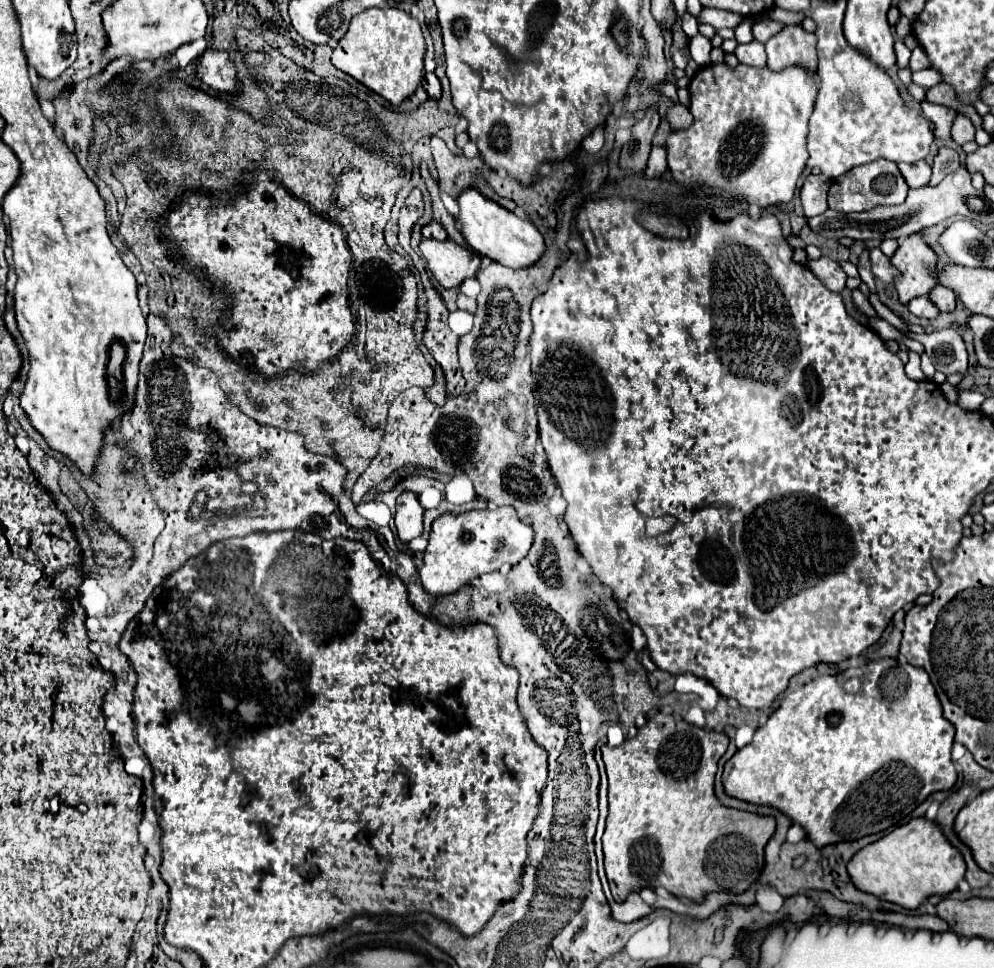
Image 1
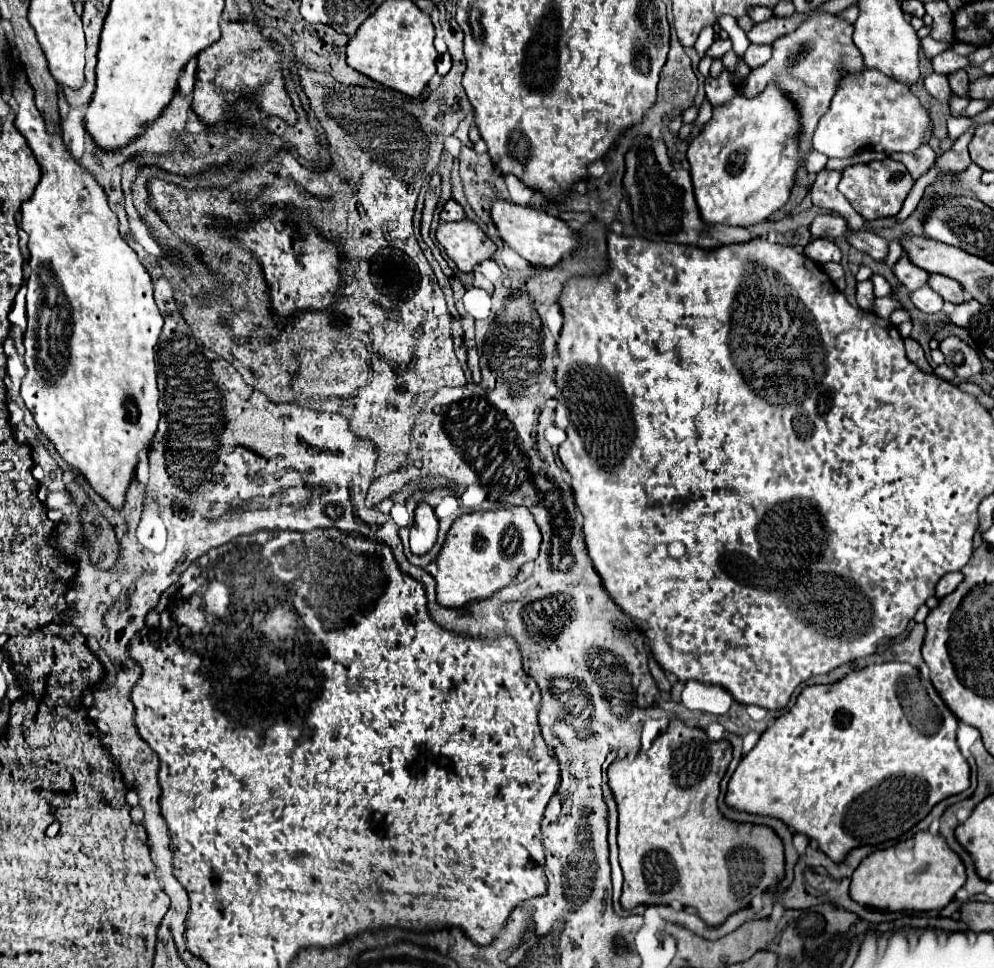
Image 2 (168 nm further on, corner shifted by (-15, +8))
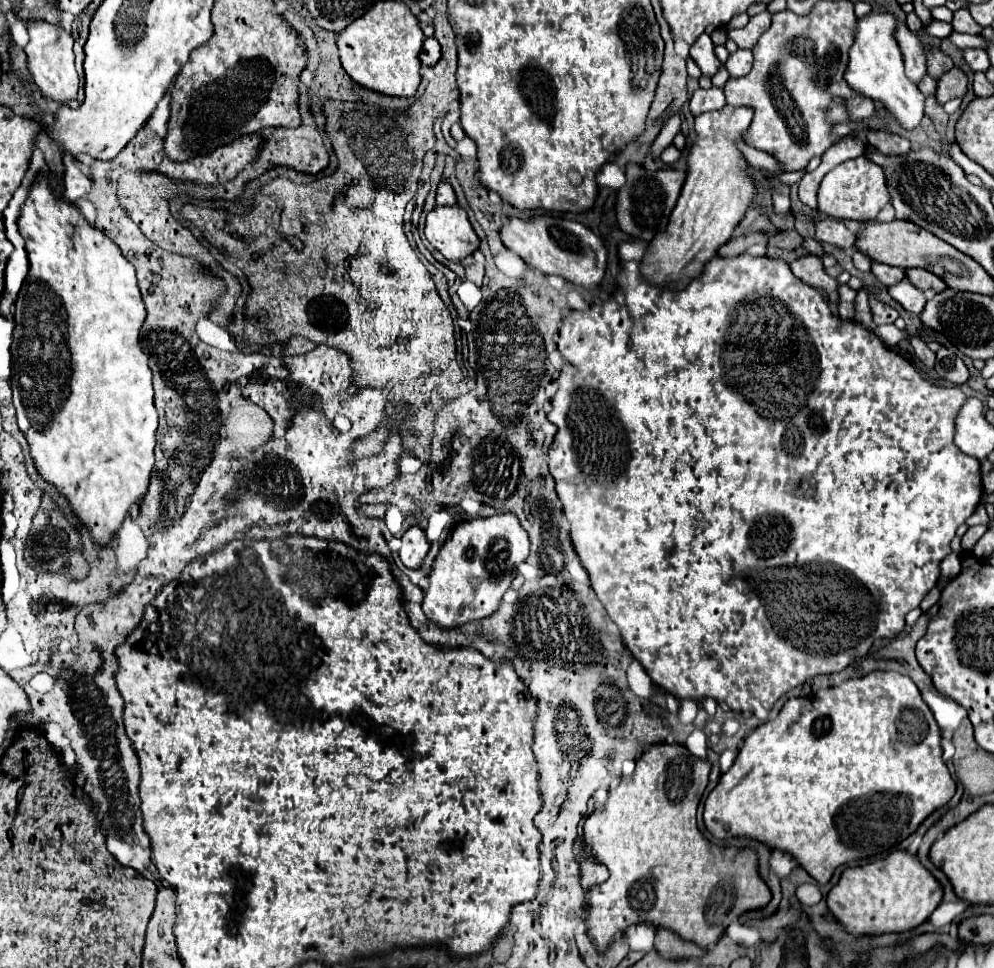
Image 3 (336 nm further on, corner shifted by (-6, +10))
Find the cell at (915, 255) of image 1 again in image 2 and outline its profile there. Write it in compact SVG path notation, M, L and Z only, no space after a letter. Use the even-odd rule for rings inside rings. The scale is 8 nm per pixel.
M905 255L895 263L893 275L895 275L909 291L915 291L915 289L923 287L923 285L927 283L927 279L929 279L929 273L923 271L923 269L919 269L919 267L915 267Z

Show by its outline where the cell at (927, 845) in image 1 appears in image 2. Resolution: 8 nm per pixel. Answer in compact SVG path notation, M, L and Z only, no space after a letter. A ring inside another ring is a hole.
M929 831L915 833L913 839L901 841L889 849L875 851L863 859L855 869L849 885L849 895L855 903L877 909L877 911L941 911L955 893L965 885L965 867L961 859L947 847L941 835L931 835Z

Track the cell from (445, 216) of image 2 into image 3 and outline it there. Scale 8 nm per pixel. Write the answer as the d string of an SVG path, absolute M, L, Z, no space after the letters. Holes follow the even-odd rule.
M448 183L438 185L438 195L436 195L436 205L446 207L446 205L456 205L456 195Z

